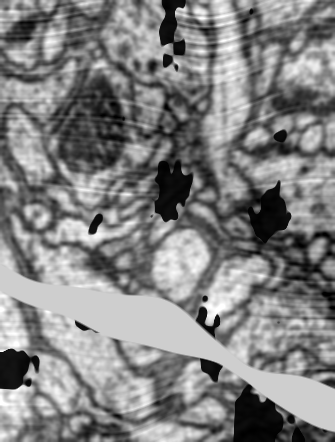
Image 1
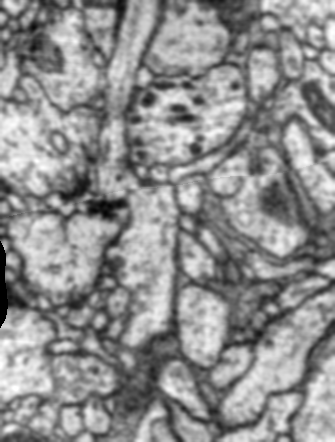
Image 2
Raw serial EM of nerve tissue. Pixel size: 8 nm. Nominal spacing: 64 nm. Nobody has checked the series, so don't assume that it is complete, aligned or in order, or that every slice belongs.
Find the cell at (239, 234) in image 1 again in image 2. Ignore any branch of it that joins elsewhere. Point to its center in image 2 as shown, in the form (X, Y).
(117, 303)

